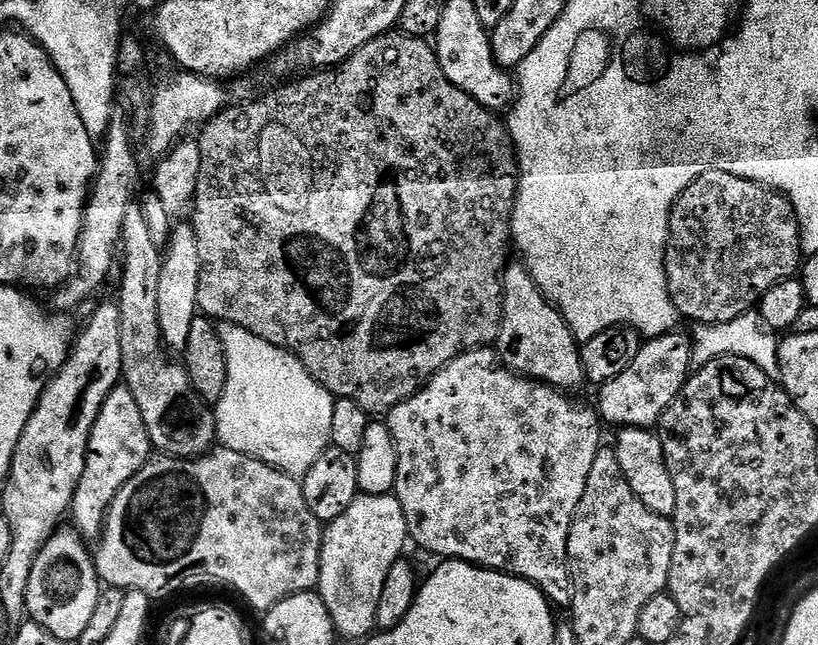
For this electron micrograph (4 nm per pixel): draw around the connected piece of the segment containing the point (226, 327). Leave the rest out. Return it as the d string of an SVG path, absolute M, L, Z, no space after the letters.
M221 323L219 329L222 346L226 350L228 377L222 398L214 404L217 441L223 447L238 450L238 454L253 456L270 466L281 468L286 474L302 478L332 443L330 422L334 418L336 400L308 373L294 353L233 324Z

